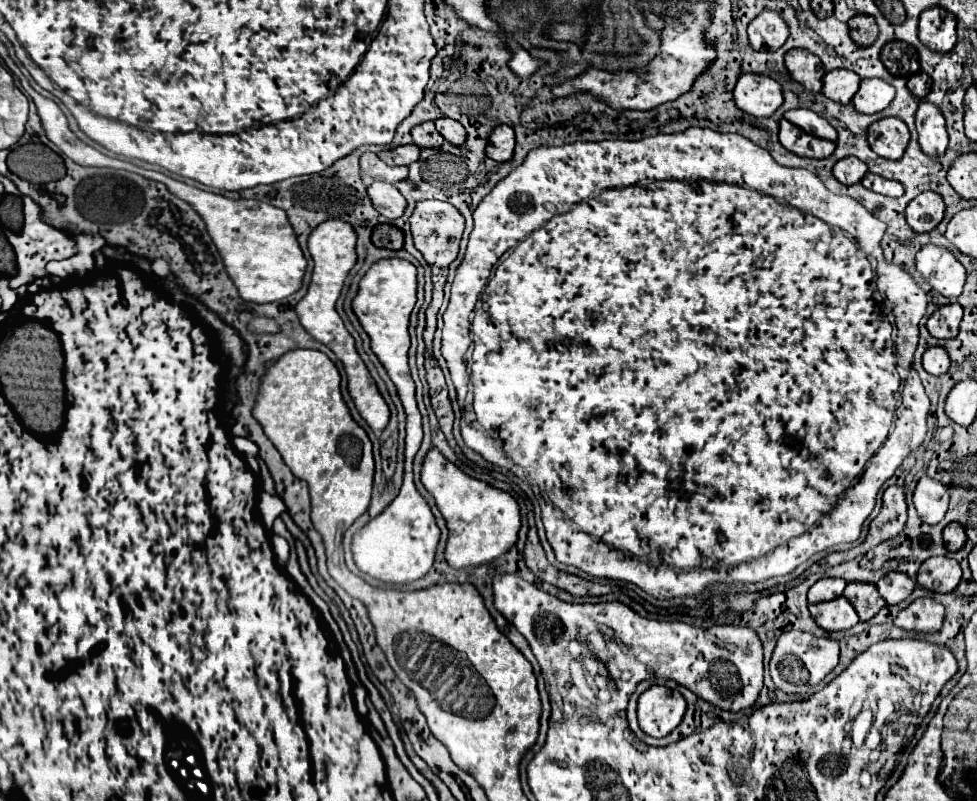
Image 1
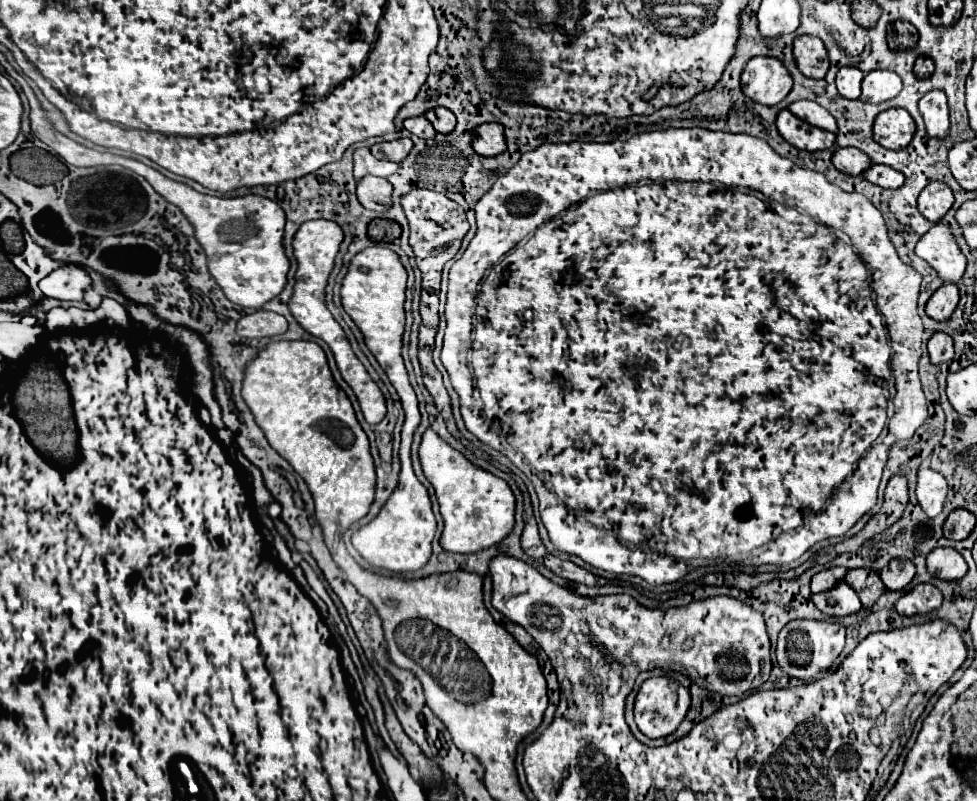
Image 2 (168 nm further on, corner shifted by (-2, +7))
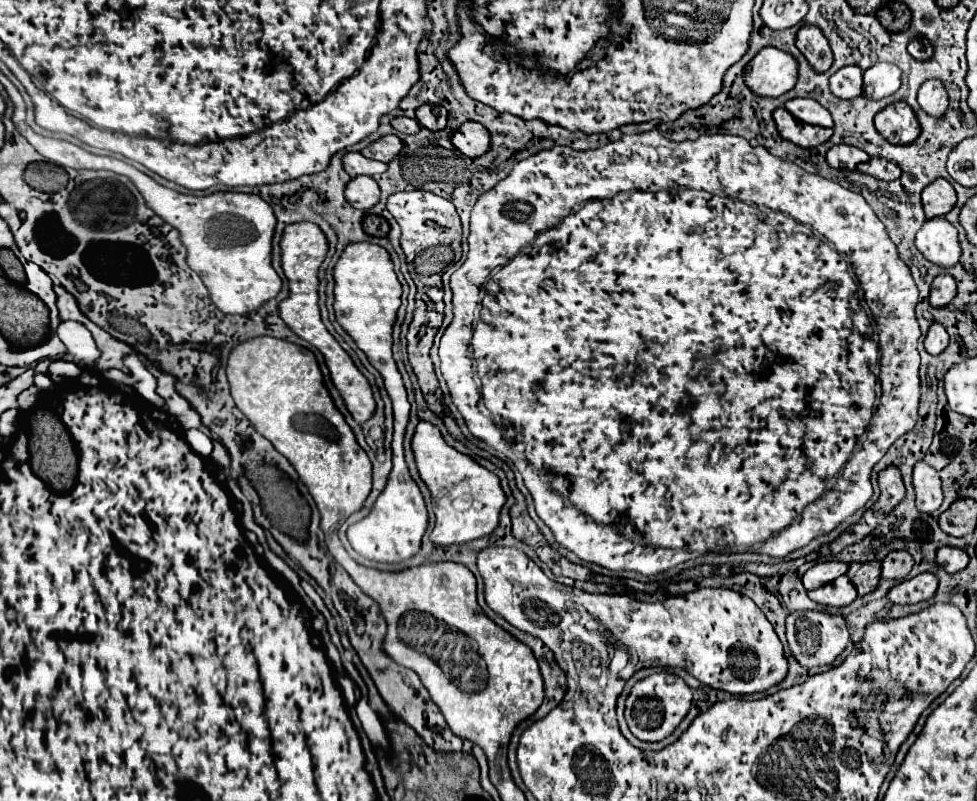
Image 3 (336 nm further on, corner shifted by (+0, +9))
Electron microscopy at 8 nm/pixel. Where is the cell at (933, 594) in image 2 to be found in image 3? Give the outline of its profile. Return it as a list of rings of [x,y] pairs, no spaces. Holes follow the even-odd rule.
[[[924,572],[896,584],[888,592],[888,598],[894,604],[916,604],[922,600],[930,600],[936,594],[936,588],[938,588],[938,578],[932,572]]]

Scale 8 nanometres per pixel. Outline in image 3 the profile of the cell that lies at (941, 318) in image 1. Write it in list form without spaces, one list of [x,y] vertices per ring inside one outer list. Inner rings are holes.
[[[950,274],[936,276],[936,280],[932,282],[932,290],[930,290],[930,304],[934,308],[942,308],[954,296],[956,296],[956,280]]]

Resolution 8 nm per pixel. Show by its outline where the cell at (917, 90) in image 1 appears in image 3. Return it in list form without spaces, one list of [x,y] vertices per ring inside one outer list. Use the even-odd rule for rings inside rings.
[[[916,36],[910,40],[908,44],[908,52],[916,58],[916,60],[928,60],[932,56],[932,44],[922,38],[922,36]]]

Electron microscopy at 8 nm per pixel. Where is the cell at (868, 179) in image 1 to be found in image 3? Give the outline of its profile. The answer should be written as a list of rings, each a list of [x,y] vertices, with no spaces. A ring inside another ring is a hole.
[[[870,158],[868,162],[858,164],[858,170],[864,174],[870,174],[874,178],[880,178],[880,180],[896,180],[902,174],[898,164],[890,162],[886,158]]]

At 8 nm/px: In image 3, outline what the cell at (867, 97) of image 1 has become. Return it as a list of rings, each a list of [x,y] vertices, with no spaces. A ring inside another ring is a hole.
[[[878,62],[864,72],[864,96],[872,100],[886,98],[900,88],[900,68],[890,62]]]

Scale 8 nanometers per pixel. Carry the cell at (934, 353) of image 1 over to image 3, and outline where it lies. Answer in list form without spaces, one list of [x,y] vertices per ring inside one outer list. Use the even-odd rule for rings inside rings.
[[[932,324],[926,338],[924,338],[924,348],[928,354],[938,356],[944,348],[948,346],[948,332],[942,324]]]

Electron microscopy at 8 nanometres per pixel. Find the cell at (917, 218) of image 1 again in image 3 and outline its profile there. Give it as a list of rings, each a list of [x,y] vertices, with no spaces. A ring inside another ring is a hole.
[[[938,178],[932,184],[928,184],[922,192],[922,204],[926,218],[936,218],[948,214],[956,204],[956,192],[950,186],[948,180]]]

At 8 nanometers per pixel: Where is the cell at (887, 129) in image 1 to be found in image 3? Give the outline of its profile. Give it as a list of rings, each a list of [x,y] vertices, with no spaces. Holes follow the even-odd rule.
[[[894,102],[880,110],[874,118],[876,130],[890,144],[910,144],[920,134],[920,124],[912,108],[904,102]]]

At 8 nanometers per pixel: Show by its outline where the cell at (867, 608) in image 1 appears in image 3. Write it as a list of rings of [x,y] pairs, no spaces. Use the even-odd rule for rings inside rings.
[[[852,562],[846,576],[856,586],[858,596],[866,596],[880,582],[880,562]]]

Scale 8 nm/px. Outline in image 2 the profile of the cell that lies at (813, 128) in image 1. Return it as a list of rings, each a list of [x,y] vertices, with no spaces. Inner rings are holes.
[[[798,100],[794,104],[788,106],[788,110],[798,116],[800,120],[816,126],[816,128],[822,128],[822,130],[828,130],[828,132],[836,132],[836,120],[834,116],[822,108],[820,104],[812,102],[812,100]]]

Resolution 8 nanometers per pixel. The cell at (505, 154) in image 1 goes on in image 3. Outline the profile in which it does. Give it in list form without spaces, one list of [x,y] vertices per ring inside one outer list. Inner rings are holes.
[[[464,122],[450,138],[456,150],[468,158],[478,158],[490,148],[490,134],[478,122]]]

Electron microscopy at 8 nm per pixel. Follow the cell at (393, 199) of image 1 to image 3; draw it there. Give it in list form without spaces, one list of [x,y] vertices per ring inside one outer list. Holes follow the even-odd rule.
[[[356,176],[346,184],[344,196],[354,208],[358,208],[362,212],[368,212],[378,204],[380,188],[370,176]]]

